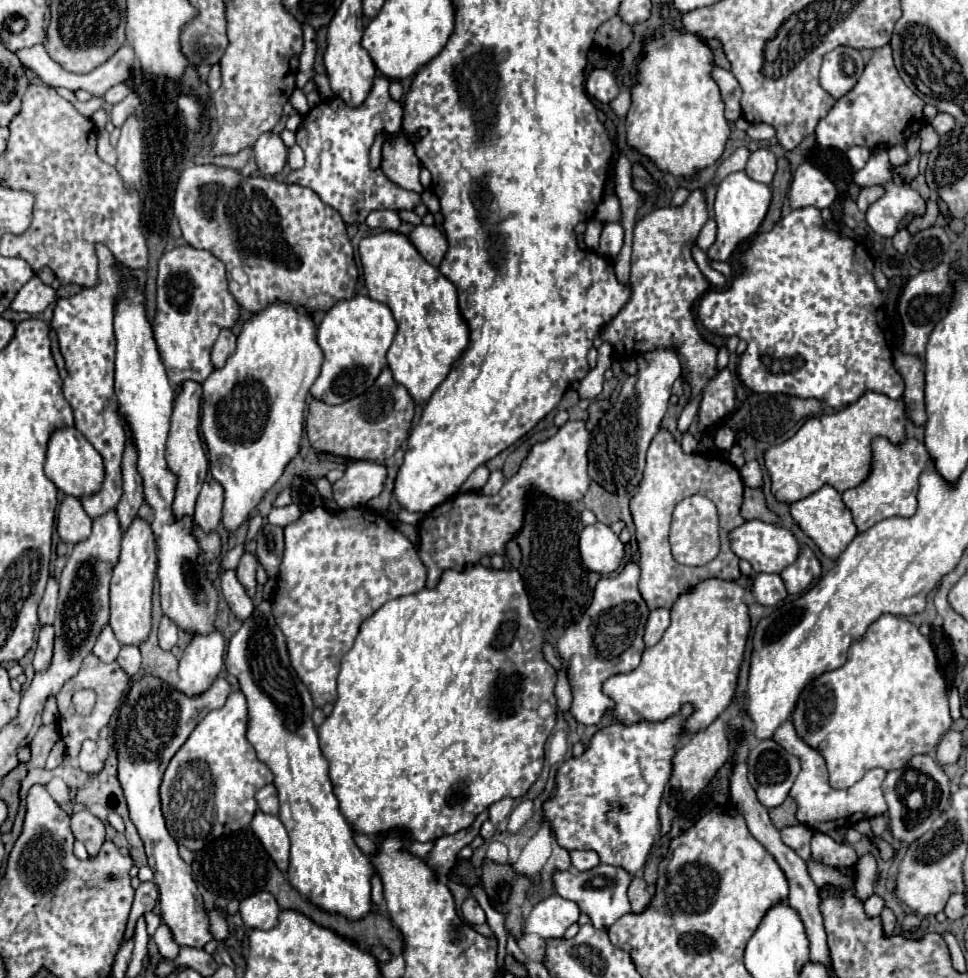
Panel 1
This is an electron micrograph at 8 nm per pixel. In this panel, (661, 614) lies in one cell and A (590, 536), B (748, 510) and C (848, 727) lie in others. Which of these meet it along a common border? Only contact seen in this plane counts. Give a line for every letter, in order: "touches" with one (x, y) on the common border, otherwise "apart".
A: apart
B: apart
C: apart

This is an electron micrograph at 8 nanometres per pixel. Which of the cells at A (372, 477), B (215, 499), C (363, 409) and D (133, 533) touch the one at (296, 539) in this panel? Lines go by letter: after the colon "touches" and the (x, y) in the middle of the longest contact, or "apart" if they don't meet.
A: touches (352, 507)
B: apart
C: apart
D: apart

